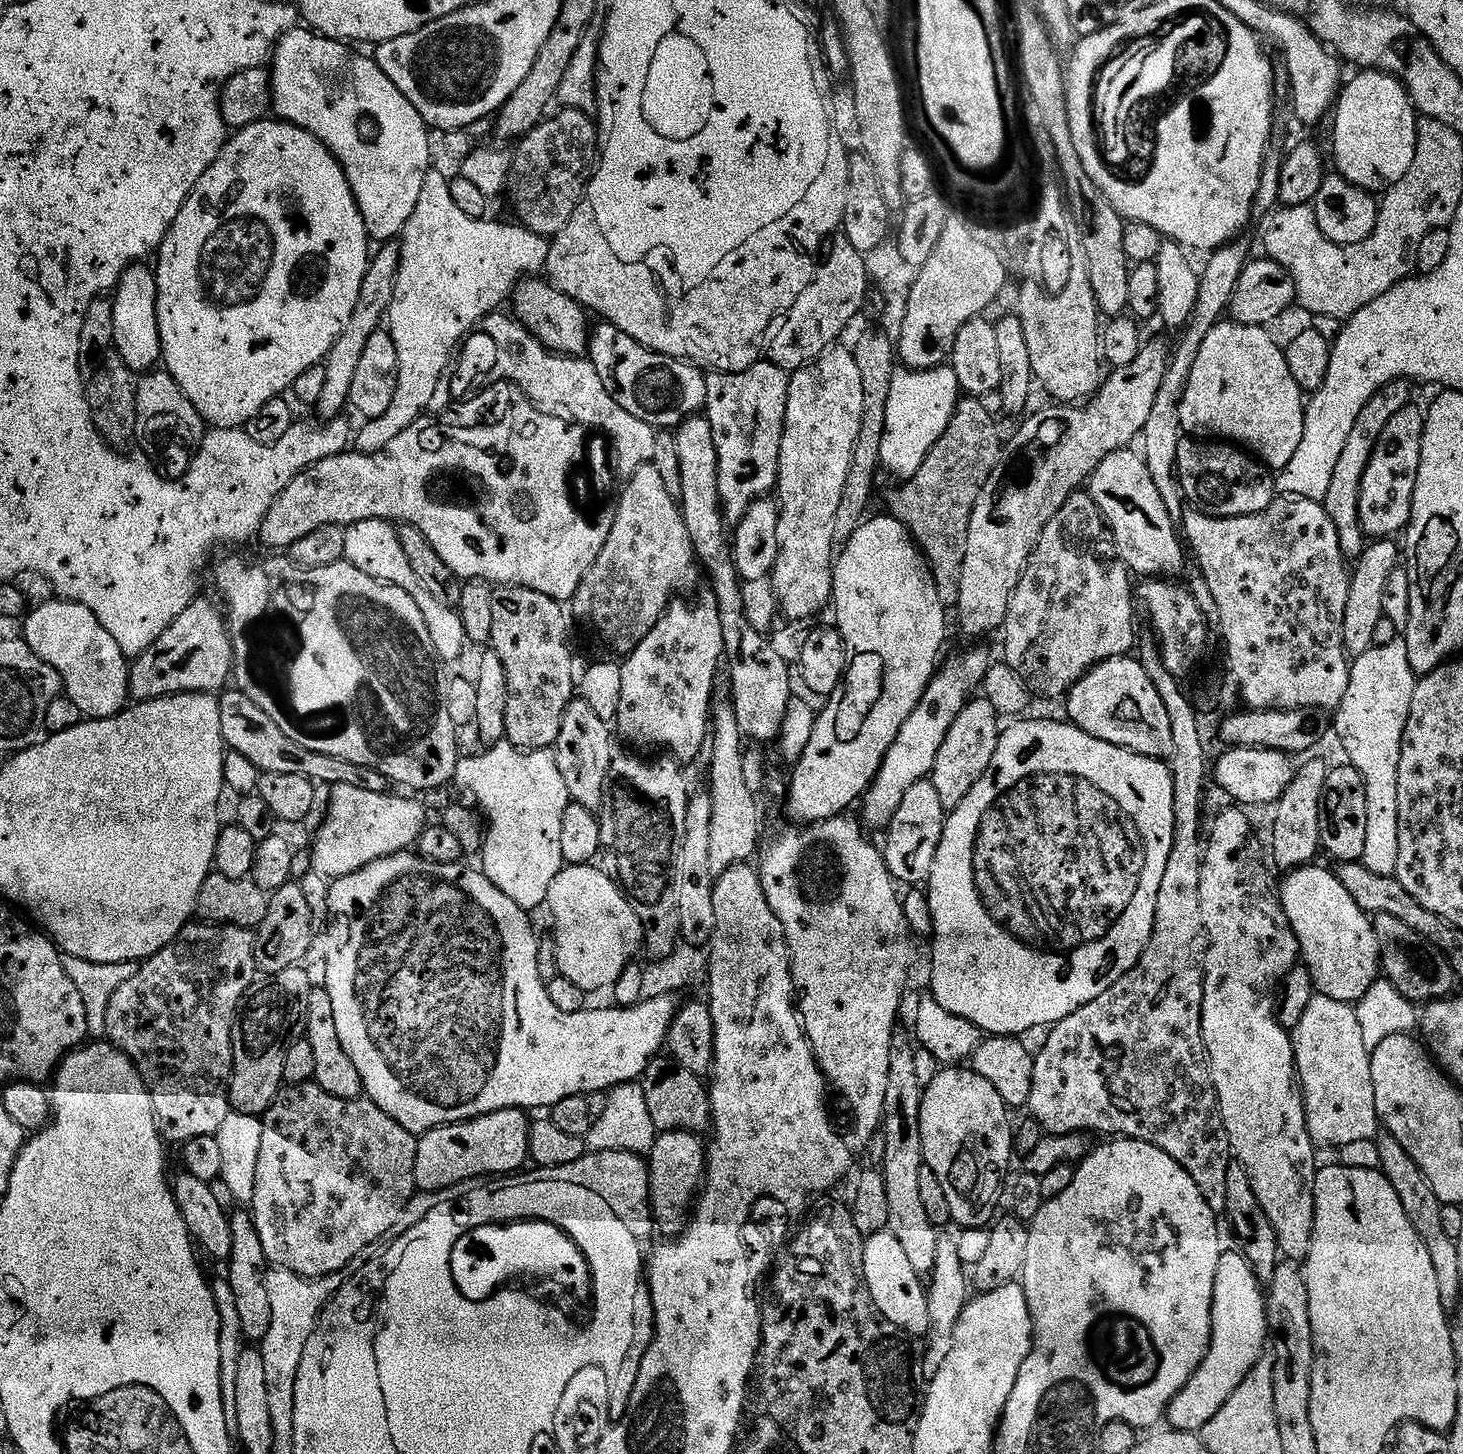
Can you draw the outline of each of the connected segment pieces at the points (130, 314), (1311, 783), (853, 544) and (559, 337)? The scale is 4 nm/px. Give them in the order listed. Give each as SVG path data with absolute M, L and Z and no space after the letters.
M144 262L131 264L116 283L111 301L114 312L115 355L124 359L133 374L153 371L162 360L158 330L158 282L155 271Z
M1312 760L1295 769L1292 780L1286 786L1275 806L1277 808L1276 821L1270 841L1270 860L1273 865L1295 870L1311 865L1320 846L1320 799L1326 786L1326 778L1330 771L1329 765L1320 760Z
M873 515L871 518L865 519L864 523L860 525L860 529L848 539L847 544L843 545L841 552L844 553L841 556L839 553L834 560L832 569L832 604L834 609L836 608L834 624L841 638L844 639L844 648L848 652L848 668L844 671L844 680L839 688L827 697L825 704L828 705L824 709L819 709L810 742L807 743L805 752L801 754L799 760L795 761L793 767L796 769L792 772L792 785L788 788L788 812L796 819L795 823L800 826L816 824L819 820L829 820L835 816L845 815L851 809L848 807L856 799L857 803L867 793L868 789L872 787L872 781L875 780L890 746L894 746L894 738L898 738L898 730L902 730L902 722L906 722L906 718L910 718L910 714L914 714L914 706L918 706L922 694L926 694L928 683L932 681L932 677L938 671L938 661L941 659L940 651L944 648L944 635L948 632L949 609L938 598L938 590L936 583L932 580L932 569L928 566L928 558L920 551L916 541L912 539L912 533L895 516L883 515L876 517Z
M525 278L516 285L510 304L516 307L515 319L529 328L544 343L549 352L559 352L561 356L583 357L590 343L590 316L576 306L573 298L559 292L556 285L547 279Z

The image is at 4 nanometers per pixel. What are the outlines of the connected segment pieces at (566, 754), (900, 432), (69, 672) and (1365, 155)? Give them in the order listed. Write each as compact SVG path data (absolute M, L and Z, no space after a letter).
M574 698L566 710L562 720L562 730L554 745L558 768L562 770L562 778L566 778L568 795L575 803L586 806L586 810L599 813L603 809L608 787L608 775L612 769L613 729L598 714L590 702Z
M950 366L939 368L897 367L890 382L890 398L886 398L886 426L879 450L880 465L897 481L909 480L921 469L922 462L946 434L960 405L962 389L958 374Z
M53 598L47 604L35 605L27 613L24 622L22 639L28 643L30 650L34 650L34 654L38 654L38 658L42 658L42 662L46 662L50 666L54 666L54 670L58 670L63 695L68 696L70 702L74 702L74 706L78 706L78 710L82 710L85 718L105 720L111 716L117 716L118 713L129 707L129 657L124 655L118 642L114 642L114 638L110 638L110 634L106 634L102 622L98 622L98 618L94 618L94 614L90 614L90 610L86 610L86 606L75 604L73 600Z
M1364 70L1356 75L1360 76L1343 85L1334 105L1336 121L1332 124L1332 156L1336 159L1335 171L1339 175L1345 176L1349 182L1363 188L1365 192L1375 193L1376 184L1396 184L1406 174L1406 170L1410 170L1410 162L1414 162L1416 153L1418 113L1403 83L1397 77L1375 70Z

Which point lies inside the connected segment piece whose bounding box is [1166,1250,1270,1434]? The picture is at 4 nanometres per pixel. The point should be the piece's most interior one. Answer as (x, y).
(1240, 1334)

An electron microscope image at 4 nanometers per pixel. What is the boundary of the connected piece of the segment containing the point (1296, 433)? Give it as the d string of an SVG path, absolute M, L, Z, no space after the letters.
M1221 322L1212 327L1198 350L1198 358L1194 358L1194 370L1190 370L1190 382L1186 382L1186 394L1182 394L1180 430L1192 438L1215 438L1243 446L1269 469L1279 470L1294 458L1298 442L1302 442L1306 393L1294 382L1294 374L1290 374L1284 348L1276 345L1275 338L1268 332L1267 327L1233 322Z

